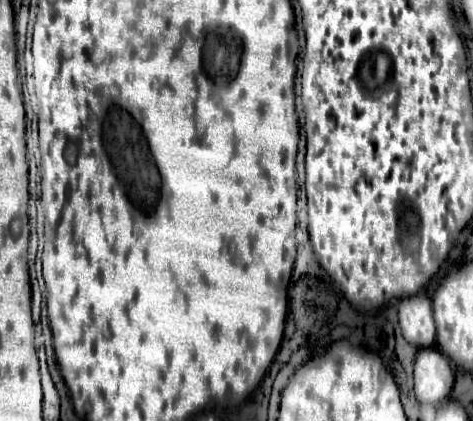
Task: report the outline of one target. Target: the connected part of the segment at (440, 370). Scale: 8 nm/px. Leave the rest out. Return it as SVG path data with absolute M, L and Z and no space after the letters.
M433 346L433 350L419 350L417 352L417 358L415 358L415 396L421 404L445 402L451 394L453 380L455 380L455 376L453 376L449 358L445 358L445 354L441 354L435 346Z

